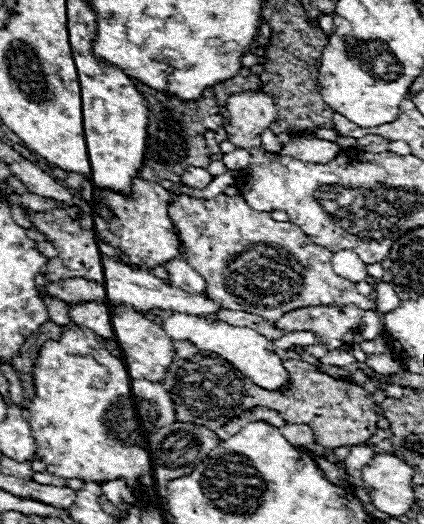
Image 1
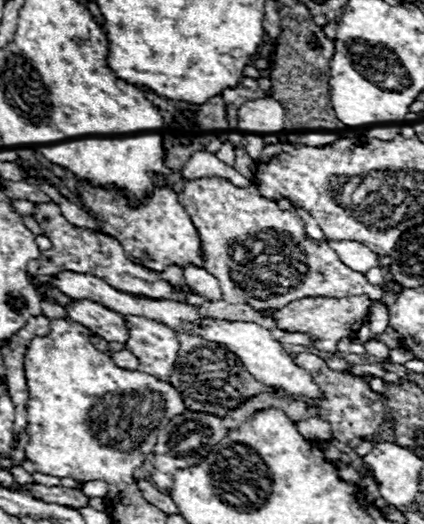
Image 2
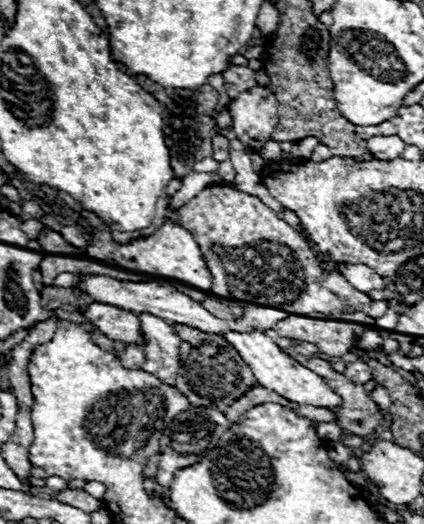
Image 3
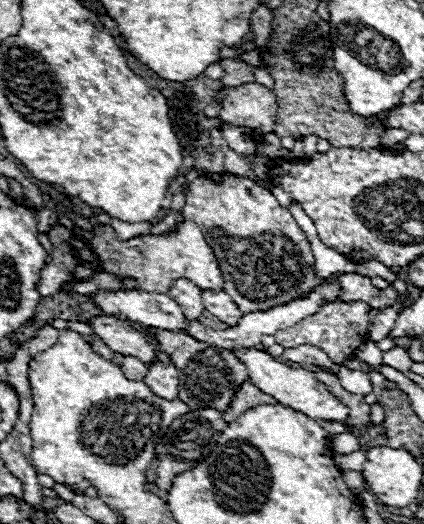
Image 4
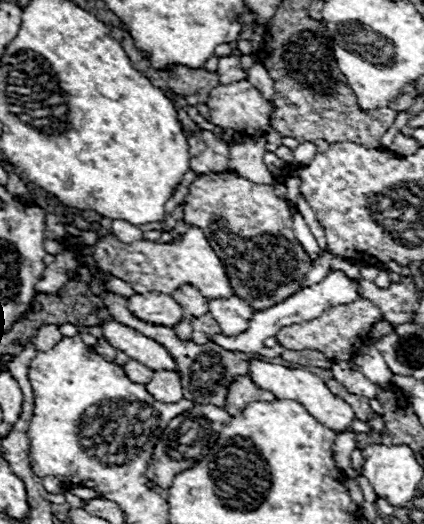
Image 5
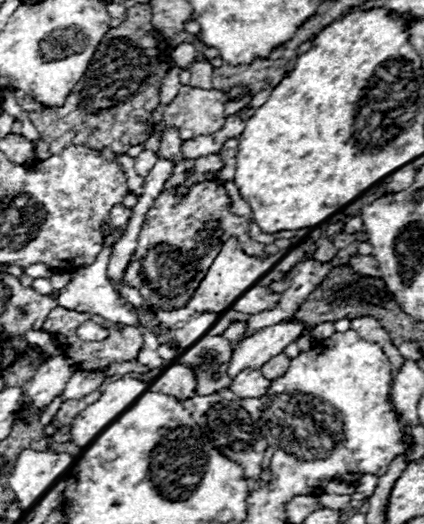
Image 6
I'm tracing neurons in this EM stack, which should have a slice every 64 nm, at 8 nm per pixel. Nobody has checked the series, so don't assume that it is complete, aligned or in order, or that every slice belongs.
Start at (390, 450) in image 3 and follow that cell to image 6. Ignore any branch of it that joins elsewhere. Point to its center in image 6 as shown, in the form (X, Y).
(38, 480)

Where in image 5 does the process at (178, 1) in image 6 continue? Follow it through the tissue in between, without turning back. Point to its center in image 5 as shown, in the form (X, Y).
(263, 0)

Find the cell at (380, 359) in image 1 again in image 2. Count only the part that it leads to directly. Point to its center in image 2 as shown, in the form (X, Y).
(401, 357)

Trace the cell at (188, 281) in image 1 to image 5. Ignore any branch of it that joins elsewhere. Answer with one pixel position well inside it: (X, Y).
(233, 313)

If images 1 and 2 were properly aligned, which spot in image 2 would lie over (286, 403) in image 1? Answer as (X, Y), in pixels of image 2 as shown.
(291, 395)

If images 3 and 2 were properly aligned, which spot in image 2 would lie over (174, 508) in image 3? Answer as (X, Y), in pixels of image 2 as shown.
(171, 508)

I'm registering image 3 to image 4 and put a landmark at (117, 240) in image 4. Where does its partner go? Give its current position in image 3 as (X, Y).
(113, 252)

